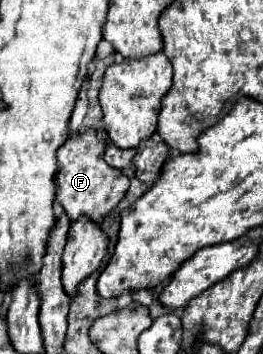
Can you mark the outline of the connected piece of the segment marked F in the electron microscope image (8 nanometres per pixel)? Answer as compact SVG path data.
M83 129L75 135L69 135L69 139L57 151L57 201L63 205L71 221L81 215L89 215L95 223L101 223L103 217L117 207L129 189L129 179L123 175L123 171L109 167L103 161L105 149L107 143L97 139L97 129Z

